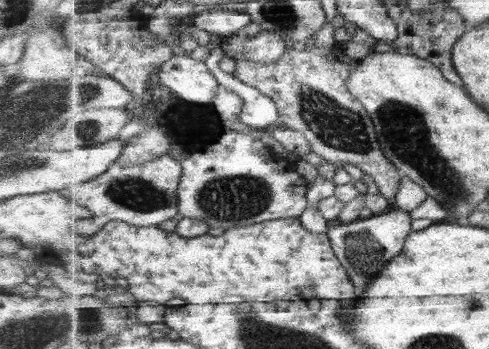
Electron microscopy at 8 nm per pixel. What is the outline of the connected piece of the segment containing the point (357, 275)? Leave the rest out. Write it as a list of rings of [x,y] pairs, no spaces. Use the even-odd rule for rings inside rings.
[[[394,207],[394,210],[370,215],[368,218],[330,225],[327,234],[333,242],[338,259],[346,266],[350,278],[356,284],[356,289],[362,291],[368,285],[368,281],[376,276],[376,271],[380,271],[388,261],[394,260],[394,257],[405,250],[406,238],[411,231],[412,217],[409,211]]]

